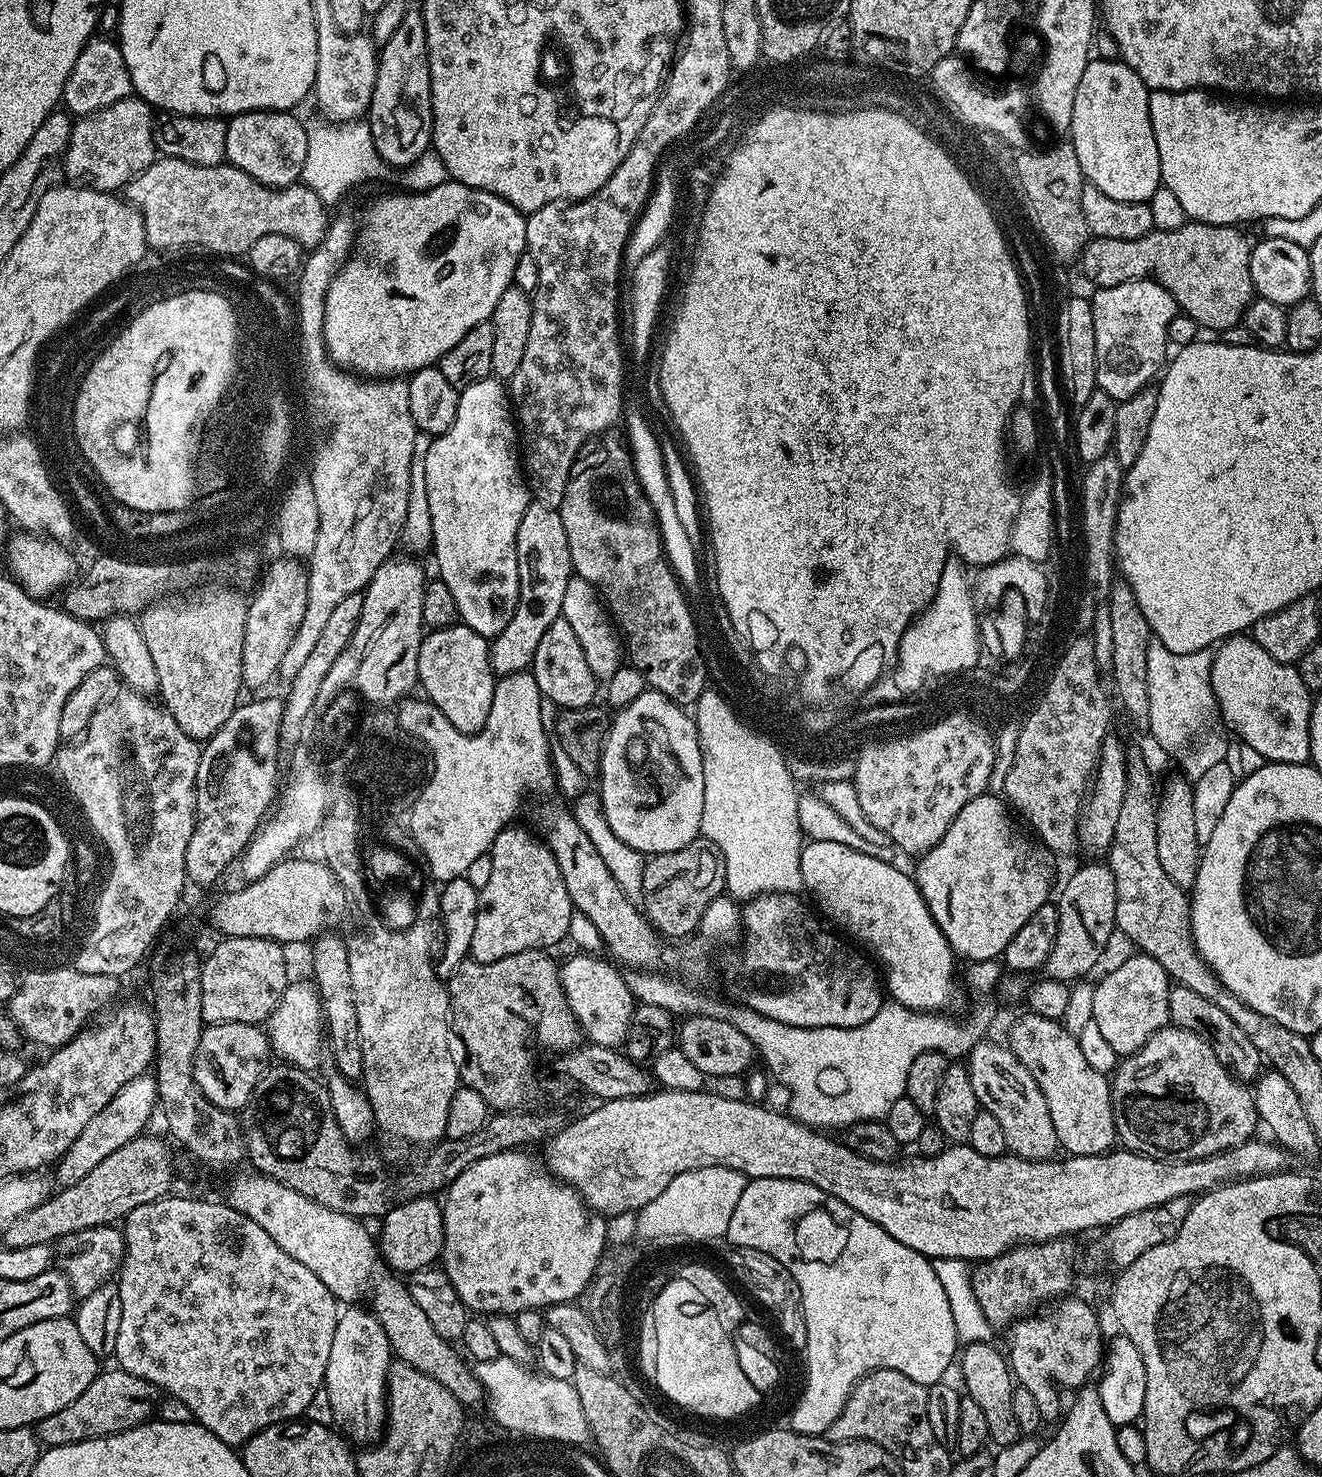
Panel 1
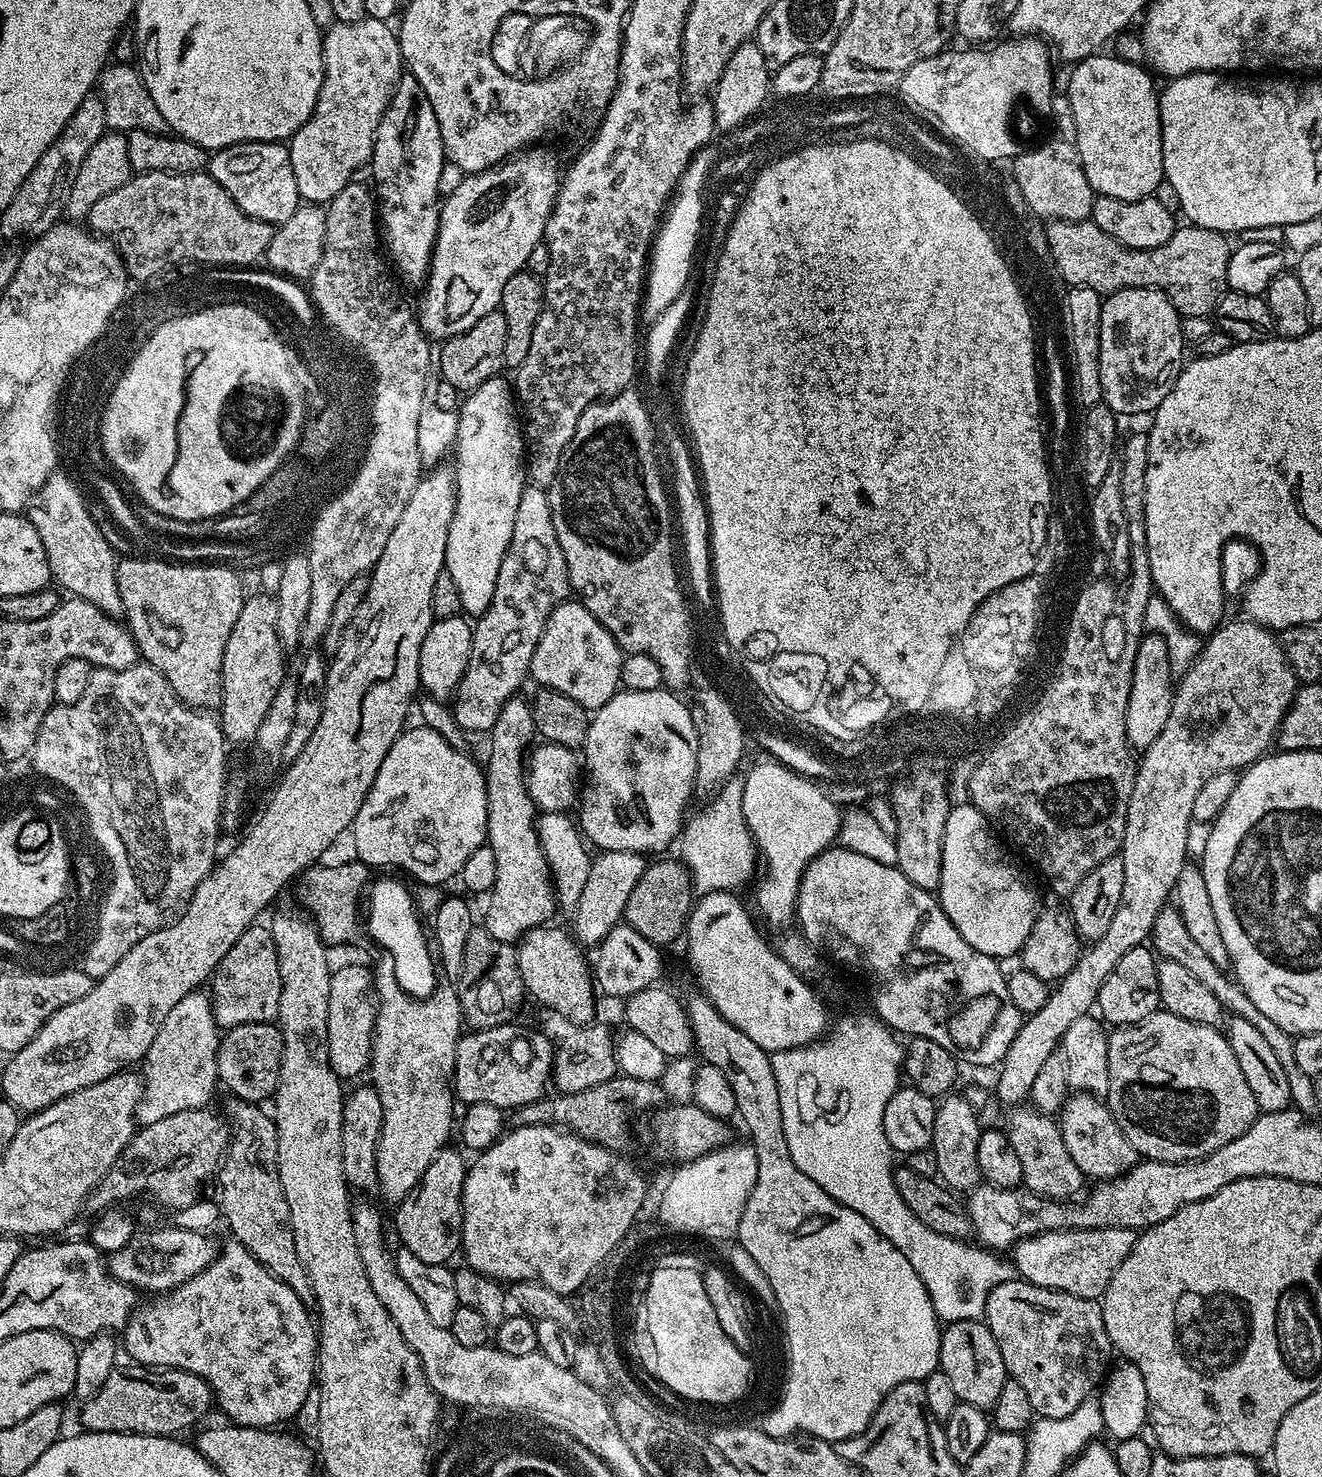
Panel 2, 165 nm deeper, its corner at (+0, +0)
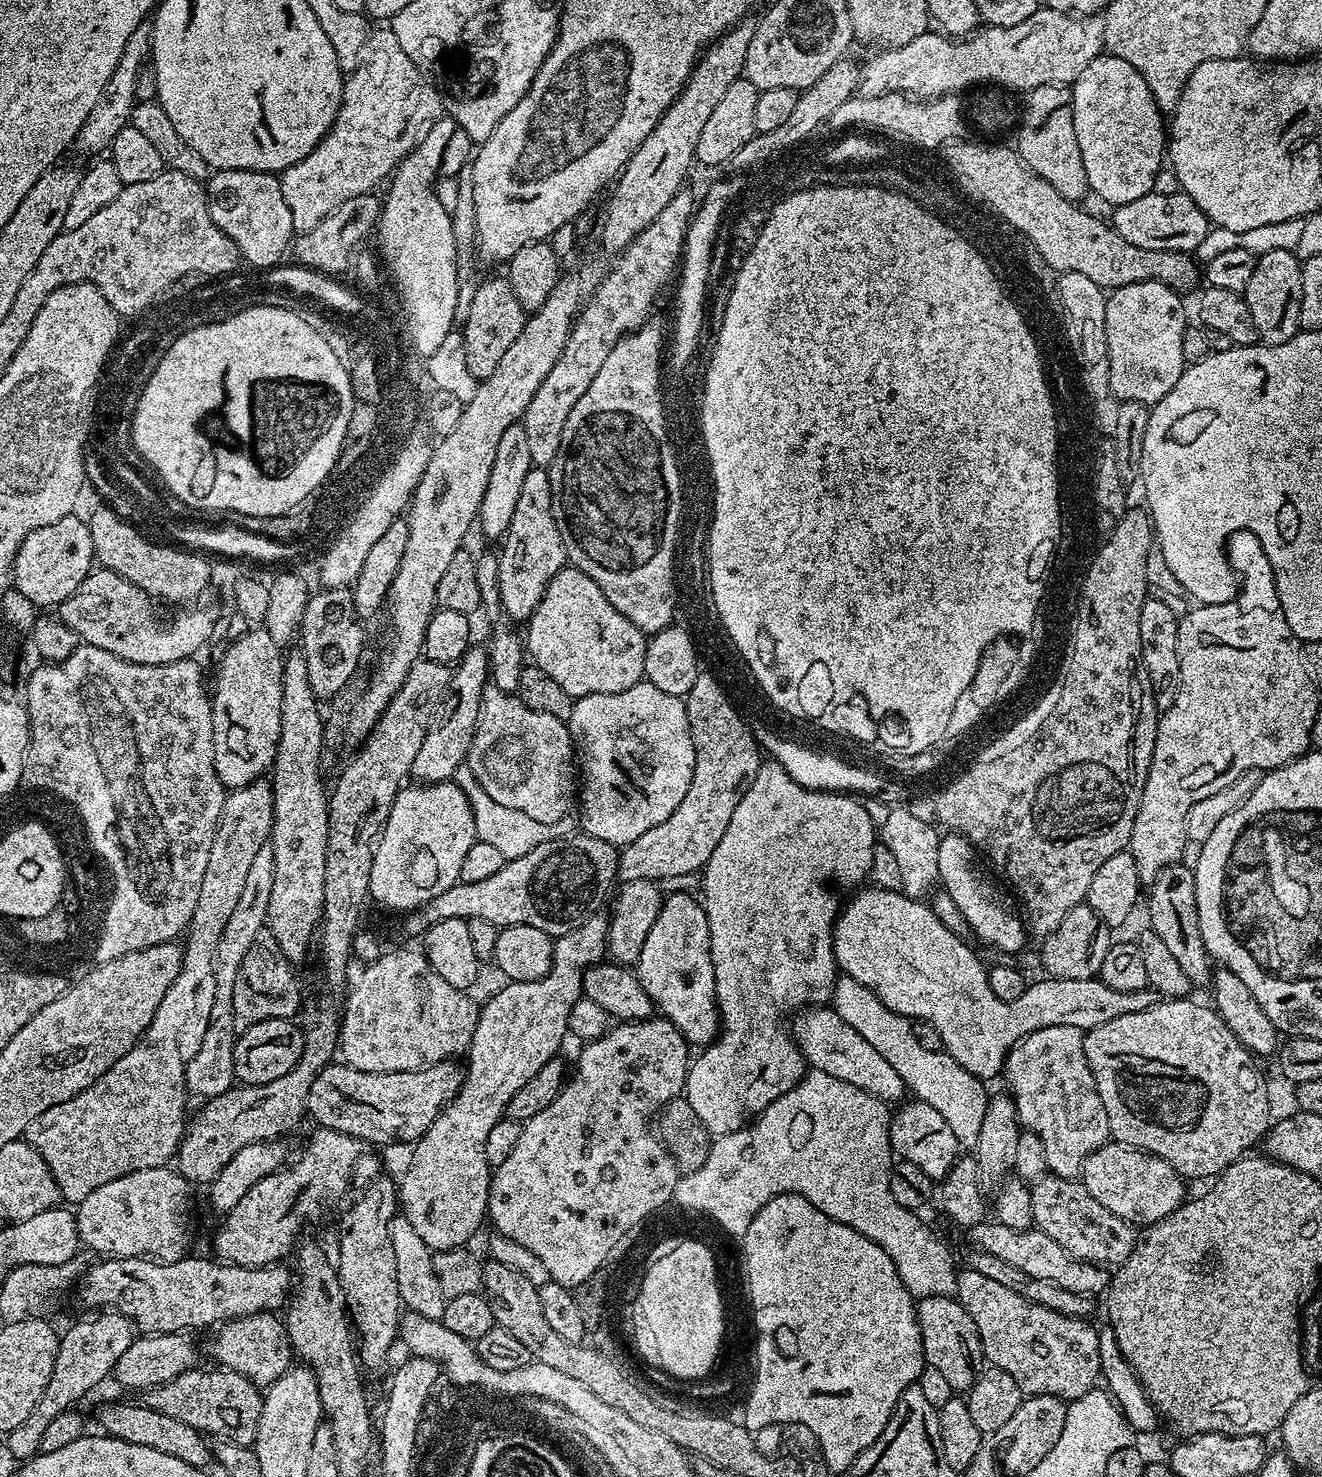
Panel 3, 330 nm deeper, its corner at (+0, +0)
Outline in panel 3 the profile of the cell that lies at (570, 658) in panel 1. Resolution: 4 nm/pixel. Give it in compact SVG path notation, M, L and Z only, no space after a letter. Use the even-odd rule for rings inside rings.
M565 566L546 586L526 621L526 652L531 663L573 698L590 694L618 694L644 680L648 640L602 594L600 587L577 568Z

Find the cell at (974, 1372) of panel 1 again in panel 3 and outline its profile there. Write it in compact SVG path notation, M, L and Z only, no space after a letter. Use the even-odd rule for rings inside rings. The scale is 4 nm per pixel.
M922 1296L915 1307L925 1365L938 1370L957 1393L967 1393L982 1368L980 1339L974 1320L952 1296Z

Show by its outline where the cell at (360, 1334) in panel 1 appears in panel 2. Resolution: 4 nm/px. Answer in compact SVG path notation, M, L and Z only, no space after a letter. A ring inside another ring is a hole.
M391 967L375 969L374 972L374 996L378 1001L376 1010L376 1025L372 1031L372 1059L370 1061L370 1073L372 1072L371 1083L374 1085L378 1098L382 1102L382 1130L378 1138L378 1150L376 1151L376 1173L380 1179L378 1185L379 1195L384 1195L386 1199L392 1203L392 1206L399 1205L401 1200L406 1198L406 1194L410 1194L410 1190L414 1190L414 1186L418 1186L418 1182L422 1178L422 1174L426 1174L426 1166L430 1166L430 1162L434 1162L434 1158L439 1152L444 1151L449 1143L448 1135L454 1132L454 1116L452 1120L452 1104L454 1105L454 1093L452 1091L452 1067L456 1061L456 1043L460 1041L462 1035L462 1013L460 1010L460 998L455 987L444 988L437 987L432 996L424 999L416 999L408 996L399 986L397 979L392 973Z

